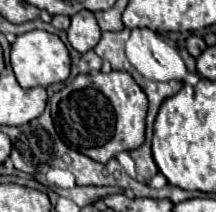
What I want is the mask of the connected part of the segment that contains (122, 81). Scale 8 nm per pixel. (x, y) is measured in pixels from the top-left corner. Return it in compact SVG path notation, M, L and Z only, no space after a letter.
M127 71L77 75L49 99L49 109L59 137L99 163L107 163L123 149L137 149L145 141L147 95Z

